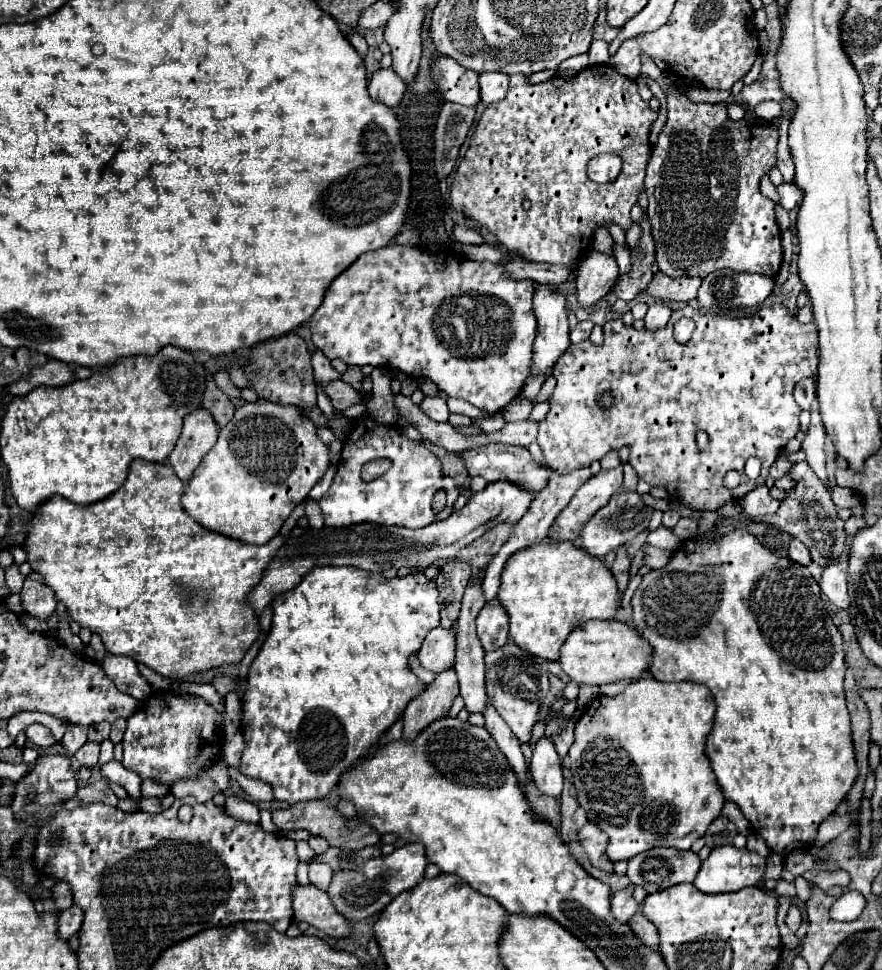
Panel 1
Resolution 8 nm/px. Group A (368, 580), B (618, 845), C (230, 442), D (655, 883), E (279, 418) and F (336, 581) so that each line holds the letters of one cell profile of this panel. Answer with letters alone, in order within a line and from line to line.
A F
B
C E
D

